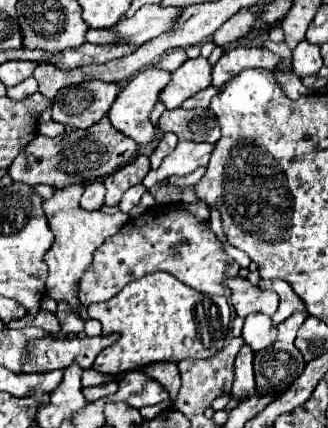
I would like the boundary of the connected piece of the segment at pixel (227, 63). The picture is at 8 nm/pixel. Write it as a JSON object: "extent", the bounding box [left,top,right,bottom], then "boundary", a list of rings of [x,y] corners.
{"extent":[212,46,280,88],"boundary":[[[262,46],[234,48],[234,50],[222,54],[222,58],[214,64],[214,68],[212,68],[212,86],[222,88],[222,84],[232,80],[238,72],[242,72],[246,68],[274,70],[278,66],[278,62],[280,62],[280,58],[276,54],[272,54],[270,50],[262,48]]]}

